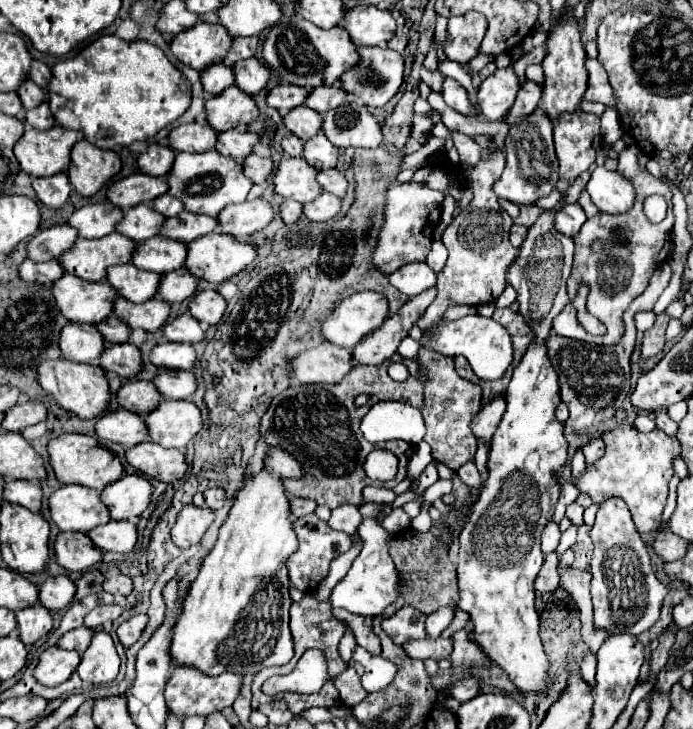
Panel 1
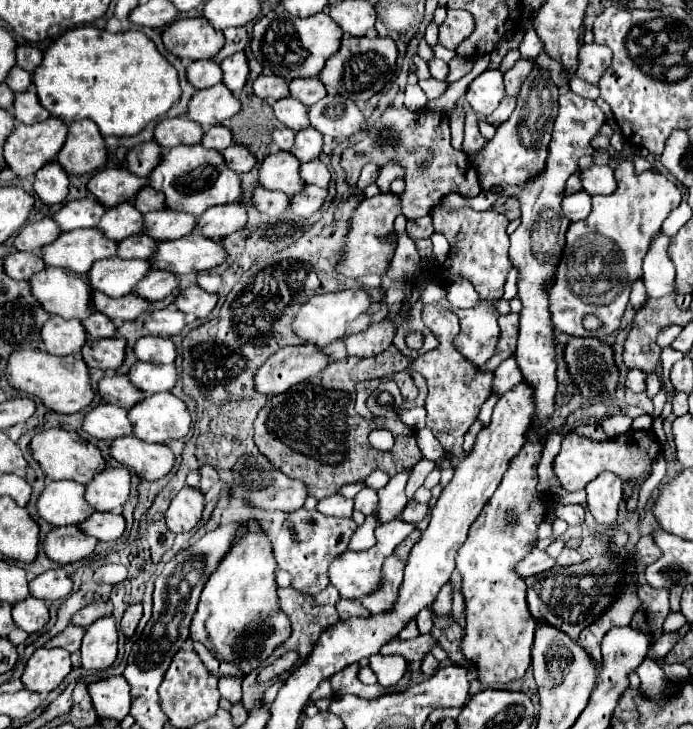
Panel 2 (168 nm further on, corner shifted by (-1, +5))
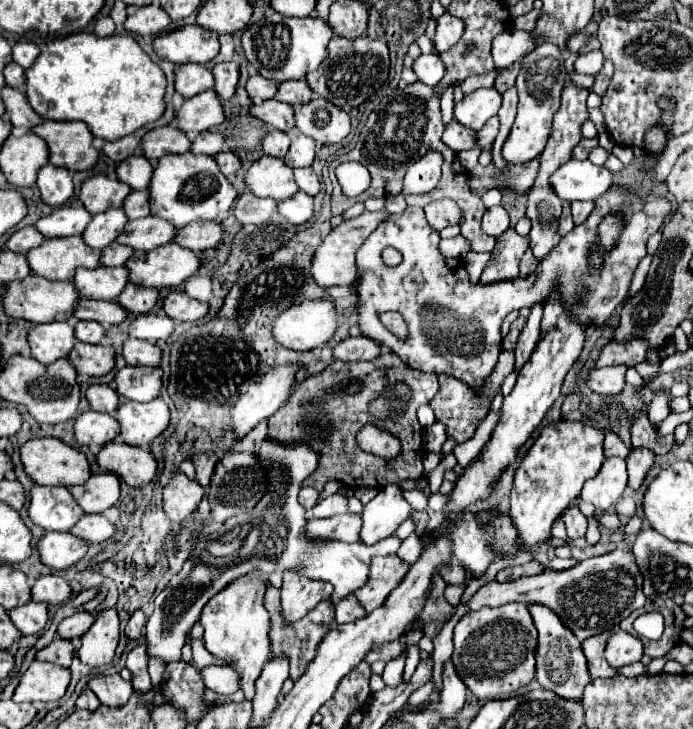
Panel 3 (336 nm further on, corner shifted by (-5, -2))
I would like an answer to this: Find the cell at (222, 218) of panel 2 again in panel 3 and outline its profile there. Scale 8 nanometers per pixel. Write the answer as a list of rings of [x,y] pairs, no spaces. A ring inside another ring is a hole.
[[[193,222],[187,224],[185,228],[181,228],[175,234],[175,244],[179,244],[181,248],[189,248],[193,252],[203,252],[209,248],[215,248],[223,238],[223,228],[221,224],[215,222]]]

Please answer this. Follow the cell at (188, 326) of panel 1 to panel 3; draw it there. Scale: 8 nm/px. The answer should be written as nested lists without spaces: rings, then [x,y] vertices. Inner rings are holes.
[[[161,310],[141,314],[129,324],[129,336],[141,338],[147,342],[167,340],[173,330],[175,330],[175,322],[169,316],[165,316]]]

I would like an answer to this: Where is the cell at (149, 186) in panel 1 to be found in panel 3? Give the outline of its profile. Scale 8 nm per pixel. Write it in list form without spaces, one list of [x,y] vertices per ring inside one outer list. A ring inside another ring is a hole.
[[[99,174],[83,182],[79,190],[79,202],[89,214],[99,214],[107,208],[121,208],[129,192],[131,188],[127,188],[127,184],[123,184],[121,180],[111,180]]]

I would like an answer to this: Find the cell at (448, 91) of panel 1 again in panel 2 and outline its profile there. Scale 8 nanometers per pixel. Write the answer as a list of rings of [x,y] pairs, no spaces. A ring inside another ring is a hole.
[[[433,59],[433,61],[429,61],[429,71],[431,71],[431,77],[435,77],[437,81],[447,83],[449,65],[447,65],[443,59]]]

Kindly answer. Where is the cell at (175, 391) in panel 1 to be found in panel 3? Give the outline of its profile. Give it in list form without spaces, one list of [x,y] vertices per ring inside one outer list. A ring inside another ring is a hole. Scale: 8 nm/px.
[[[125,366],[115,374],[113,382],[123,400],[151,402],[161,392],[161,376],[163,372],[153,366]]]

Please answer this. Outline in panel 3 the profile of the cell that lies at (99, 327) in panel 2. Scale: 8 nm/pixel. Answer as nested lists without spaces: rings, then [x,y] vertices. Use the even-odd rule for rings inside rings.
[[[77,322],[75,324],[75,336],[81,342],[99,344],[99,340],[105,336],[105,328],[99,326],[99,322]]]

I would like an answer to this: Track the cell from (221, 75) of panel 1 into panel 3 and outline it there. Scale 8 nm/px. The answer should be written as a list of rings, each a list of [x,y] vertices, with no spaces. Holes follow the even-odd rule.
[[[183,64],[175,70],[175,90],[183,98],[191,98],[199,92],[205,92],[211,88],[211,84],[211,72],[201,64]]]

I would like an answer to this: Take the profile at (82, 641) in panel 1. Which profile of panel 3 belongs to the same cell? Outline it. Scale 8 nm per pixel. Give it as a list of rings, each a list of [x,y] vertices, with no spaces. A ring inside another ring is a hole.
[[[55,638],[49,646],[45,646],[43,650],[39,650],[35,654],[35,660],[43,660],[43,662],[51,662],[51,664],[61,664],[65,668],[71,666],[73,660],[73,646],[69,640],[63,638]]]

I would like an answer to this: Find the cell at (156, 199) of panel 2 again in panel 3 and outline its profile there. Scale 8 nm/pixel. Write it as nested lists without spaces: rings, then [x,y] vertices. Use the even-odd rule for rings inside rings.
[[[147,190],[131,192],[131,194],[125,198],[125,202],[123,202],[123,212],[127,214],[129,220],[137,220],[137,218],[145,218],[145,216],[149,216]]]

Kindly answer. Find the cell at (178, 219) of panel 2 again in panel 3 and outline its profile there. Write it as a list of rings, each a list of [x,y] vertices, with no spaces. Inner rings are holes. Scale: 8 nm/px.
[[[147,216],[125,224],[125,230],[117,236],[119,244],[125,244],[133,250],[155,250],[173,240],[175,228],[157,216]]]

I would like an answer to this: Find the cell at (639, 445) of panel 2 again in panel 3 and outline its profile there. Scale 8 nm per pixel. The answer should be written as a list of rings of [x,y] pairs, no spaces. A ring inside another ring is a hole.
[[[561,418],[545,426],[535,440],[535,444],[523,456],[519,468],[515,470],[513,490],[511,490],[511,522],[517,528],[519,548],[529,548],[551,538],[553,522],[565,512],[565,508],[581,494],[585,480],[599,472],[603,456],[601,430]]]

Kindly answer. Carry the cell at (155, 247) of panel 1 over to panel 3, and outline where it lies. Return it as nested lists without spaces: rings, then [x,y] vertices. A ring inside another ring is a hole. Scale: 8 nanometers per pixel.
[[[113,242],[101,250],[101,266],[123,266],[131,256],[133,256],[131,248]]]

